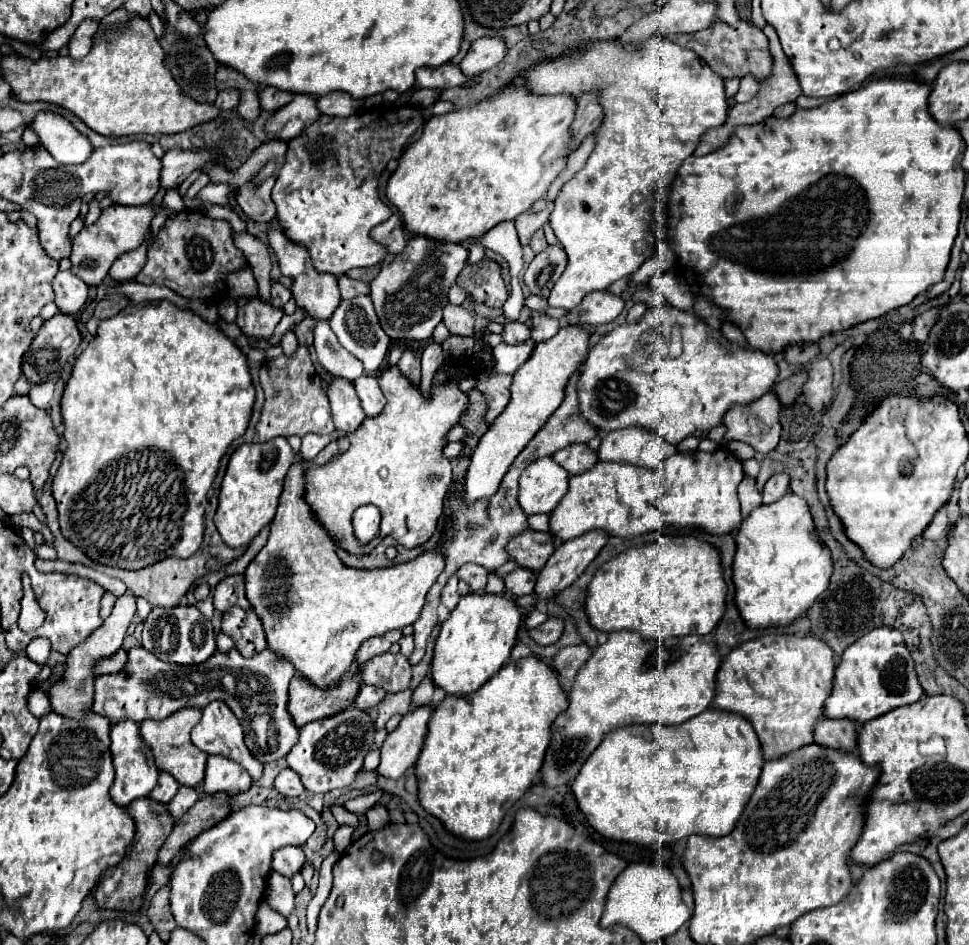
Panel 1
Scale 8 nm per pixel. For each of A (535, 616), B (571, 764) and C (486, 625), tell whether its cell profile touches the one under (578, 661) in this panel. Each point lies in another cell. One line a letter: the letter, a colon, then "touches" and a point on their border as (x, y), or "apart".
A: apart
B: touches (583, 665)
C: apart

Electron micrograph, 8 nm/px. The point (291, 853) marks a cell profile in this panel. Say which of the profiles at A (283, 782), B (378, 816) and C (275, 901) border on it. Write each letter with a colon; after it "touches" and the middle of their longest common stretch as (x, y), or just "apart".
A: apart
B: apart
C: touches (281, 874)

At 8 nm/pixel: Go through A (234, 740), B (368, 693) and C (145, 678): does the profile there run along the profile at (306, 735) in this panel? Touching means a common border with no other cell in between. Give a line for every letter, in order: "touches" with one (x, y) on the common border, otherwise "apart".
A: apart
B: touches (358, 707)
C: touches (296, 743)

